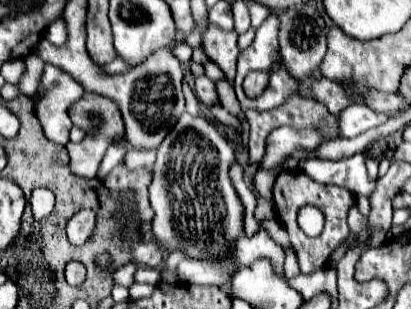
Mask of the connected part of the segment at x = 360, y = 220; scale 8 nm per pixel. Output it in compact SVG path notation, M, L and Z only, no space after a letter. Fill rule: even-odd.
M353 204L351 210L349 210L349 228L351 228L351 232L355 232L355 236L357 236L365 226L367 226L367 220L359 214L357 204Z

